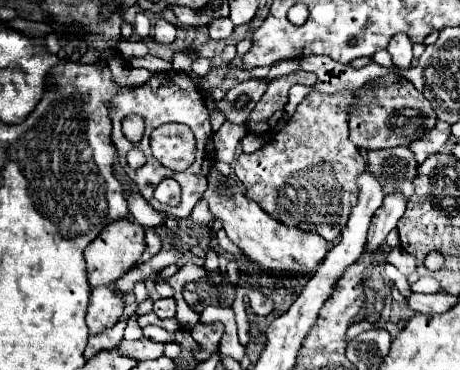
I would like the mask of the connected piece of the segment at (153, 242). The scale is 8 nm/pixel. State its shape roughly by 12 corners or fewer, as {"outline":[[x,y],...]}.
{"outline":[[155,229],[145,231],[147,249],[137,263],[149,261],[161,249]]}

